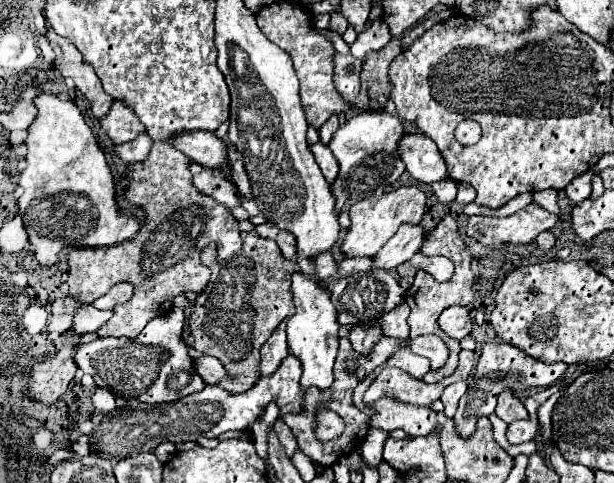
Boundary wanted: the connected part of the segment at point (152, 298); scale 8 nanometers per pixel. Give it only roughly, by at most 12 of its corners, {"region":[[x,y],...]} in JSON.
{"region":[[153,142],[129,164],[135,238],[67,250],[67,294],[133,296],[97,336],[133,340],[241,250],[229,208],[193,190],[189,158]]}

